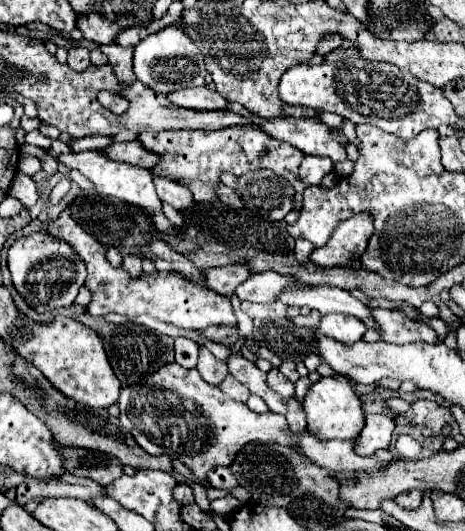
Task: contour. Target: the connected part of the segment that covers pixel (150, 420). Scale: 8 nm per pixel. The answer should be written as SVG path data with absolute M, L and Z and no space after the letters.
M176 363L164 365L152 373L146 383L146 389L122 389L120 393L120 423L132 433L136 443L150 455L168 455L180 459L188 469L194 471L196 479L208 481L208 471L216 465L232 465L236 453L252 441L274 441L280 445L292 445L302 455L306 455L316 465L332 473L342 471L378 471L386 467L394 455L388 449L380 449L370 457L360 457L354 453L356 441L320 441L312 433L304 431L300 435L292 433L286 417L280 417L272 411L256 415L244 403L230 399L218 387L208 385L196 369L184 369Z

